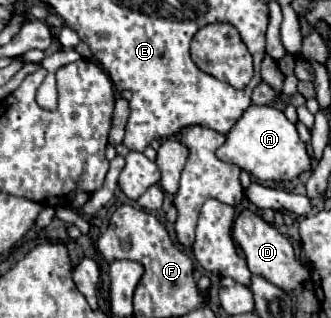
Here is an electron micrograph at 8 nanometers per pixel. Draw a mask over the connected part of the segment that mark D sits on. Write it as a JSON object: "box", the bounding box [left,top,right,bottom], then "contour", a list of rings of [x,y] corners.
{"box":[233,211,309,293],"contour":[[[243,211],[233,225],[233,239],[239,243],[239,247],[245,253],[249,271],[253,275],[261,275],[263,279],[269,279],[269,283],[281,287],[285,293],[297,291],[303,287],[303,283],[309,279],[309,271],[305,265],[301,265],[295,259],[295,251],[287,237],[283,237],[273,225],[265,223],[261,217],[257,217],[253,211]]]}

